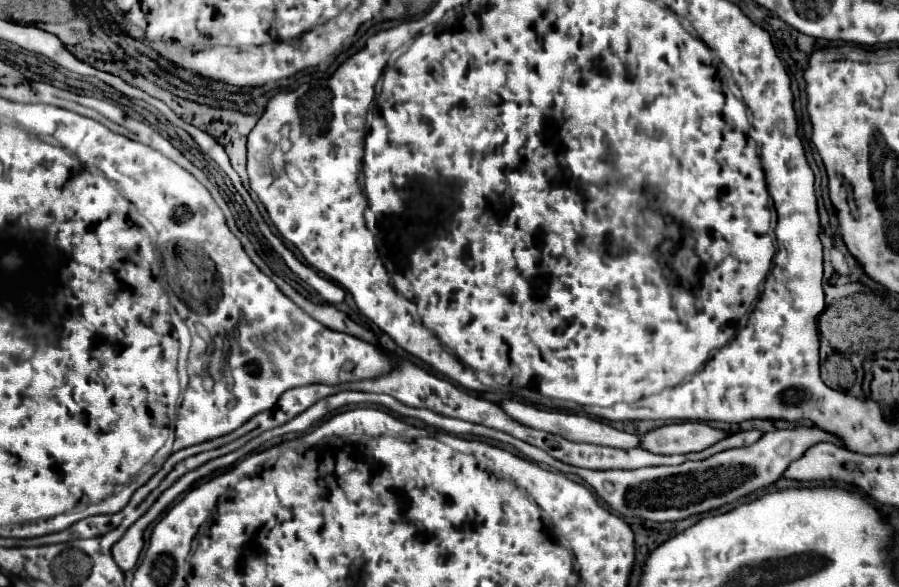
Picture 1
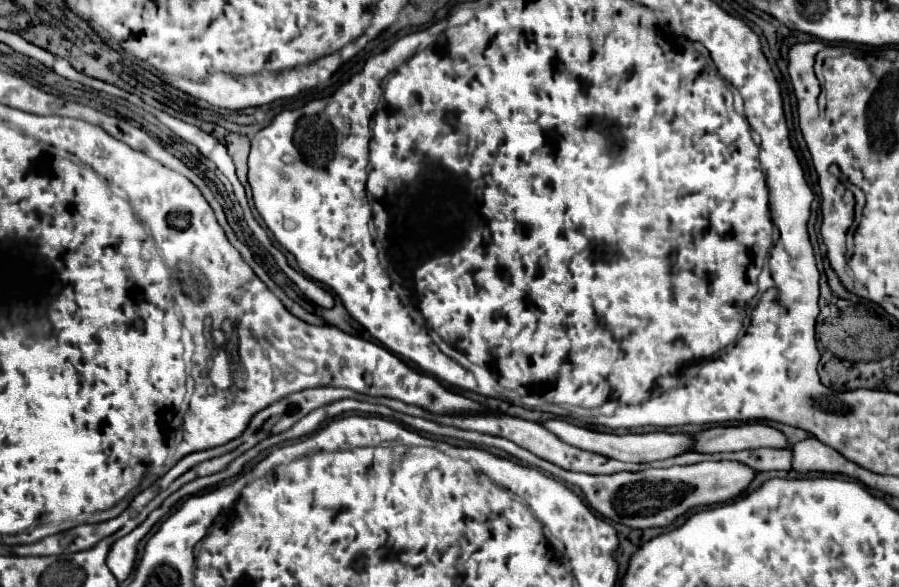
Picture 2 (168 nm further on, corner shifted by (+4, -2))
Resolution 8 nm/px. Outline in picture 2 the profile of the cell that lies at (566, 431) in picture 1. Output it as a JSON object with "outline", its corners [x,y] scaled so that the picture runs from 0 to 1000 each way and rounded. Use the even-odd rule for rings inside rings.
{"outline":[[[614,712],[607,719],[601,719],[610,736],[618,739],[625,753],[650,763],[654,770],[663,770],[683,784],[692,787],[727,787],[727,784],[739,784],[745,777],[754,777],[768,767],[770,746],[765,739],[741,739],[741,736],[721,736],[721,739],[679,739],[679,736],[663,736],[650,726],[641,726],[638,719],[630,712]]]}

